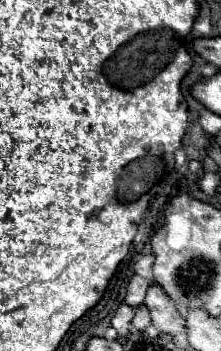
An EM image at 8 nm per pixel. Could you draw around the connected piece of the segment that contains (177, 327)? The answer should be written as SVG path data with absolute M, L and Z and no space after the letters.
M157 283L149 285L145 307L149 309L151 321L155 329L159 329L159 333L169 333L169 335L185 333L185 321L179 317L173 303L169 303L169 297L165 295L165 291L161 291L161 285Z

